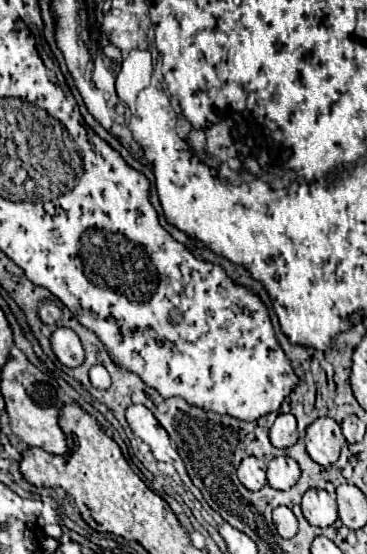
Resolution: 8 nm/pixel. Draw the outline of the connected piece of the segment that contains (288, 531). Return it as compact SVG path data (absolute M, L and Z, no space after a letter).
M278 506L274 508L274 524L282 538L292 538L298 532L298 520L290 508Z

